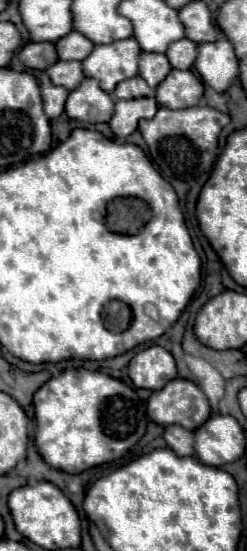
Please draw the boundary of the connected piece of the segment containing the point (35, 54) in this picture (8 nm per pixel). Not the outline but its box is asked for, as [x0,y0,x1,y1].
[19,41,57,69]

